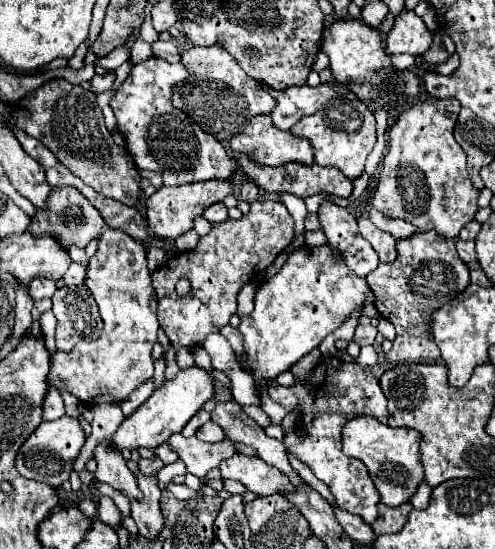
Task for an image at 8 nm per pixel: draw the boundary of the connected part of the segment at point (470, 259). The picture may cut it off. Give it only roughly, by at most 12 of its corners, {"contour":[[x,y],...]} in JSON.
{"contour":[[456,241],[458,255],[466,263],[476,263],[474,241]]}

